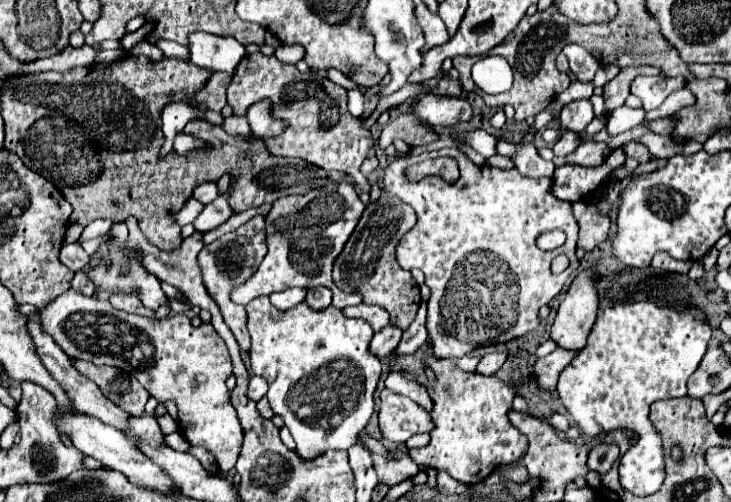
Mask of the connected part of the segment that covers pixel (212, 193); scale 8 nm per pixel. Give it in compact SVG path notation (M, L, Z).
M206 181L194 189L194 199L198 199L204 205L212 203L216 197L220 197L220 191L218 191L218 185L214 181Z

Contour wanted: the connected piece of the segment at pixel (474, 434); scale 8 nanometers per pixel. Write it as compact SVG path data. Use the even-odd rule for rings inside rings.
M430 345L420 347L412 355L392 357L390 369L404 369L422 381L434 401L432 419L434 429L430 431L430 443L420 449L412 449L410 457L422 467L436 467L446 471L462 483L484 481L498 465L520 459L528 451L526 435L518 435L518 429L508 421L508 411L516 395L516 385L522 381L524 373L512 373L510 381L500 381L498 377L482 377L476 373L466 373L456 369L454 361L436 359ZM424 365L430 365L436 381L430 383L424 377Z

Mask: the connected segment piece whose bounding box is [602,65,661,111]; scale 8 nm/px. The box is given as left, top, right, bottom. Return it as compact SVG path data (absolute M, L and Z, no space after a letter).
M638 65L638 67L624 67L620 69L620 73L608 81L604 85L604 107L606 111L614 111L618 105L622 105L630 93L630 85L632 81L638 77L638 75L660 75L661 72L656 67L644 67L644 65Z

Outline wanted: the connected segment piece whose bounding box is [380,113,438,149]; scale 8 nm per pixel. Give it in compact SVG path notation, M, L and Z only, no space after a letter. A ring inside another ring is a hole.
M406 113L384 127L384 131L380 135L380 147L382 149L390 147L394 139L402 139L412 145L428 145L428 143L436 141L436 137L438 135L432 133L430 129L426 129L426 125L422 121L416 121L416 117L412 113Z

